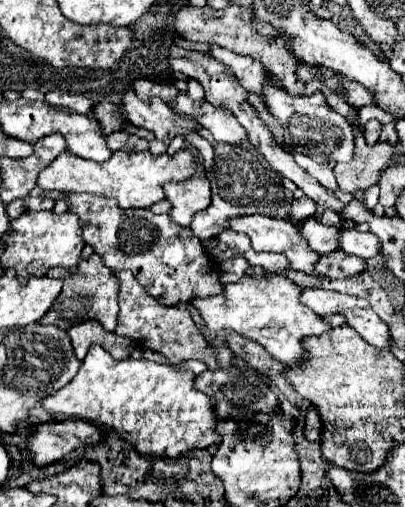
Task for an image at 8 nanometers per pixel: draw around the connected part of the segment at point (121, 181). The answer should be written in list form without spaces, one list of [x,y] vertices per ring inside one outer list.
[[[181,149],[175,155],[167,155],[167,153],[153,155],[151,151],[139,151],[139,153],[115,151],[111,159],[105,163],[87,161],[65,151],[57,159],[53,159],[49,167],[41,171],[37,185],[49,191],[105,195],[117,199],[121,209],[129,209],[129,207],[149,207],[151,203],[161,201],[163,199],[161,185],[165,181],[185,181],[193,177],[193,173],[195,173],[195,159],[187,149]]]

